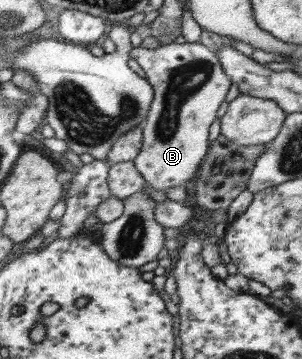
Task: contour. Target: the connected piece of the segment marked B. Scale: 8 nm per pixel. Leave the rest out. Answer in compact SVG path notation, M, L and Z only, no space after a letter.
M201 41L173 42L155 49L131 45L129 55L144 69L146 78L154 89L154 98L143 123L141 150L133 161L134 166L143 176L146 183L144 189L166 192L170 187L185 186L187 181L193 179L209 150L209 126L217 119L216 113L231 87L231 78L222 69L218 55L201 44Z

